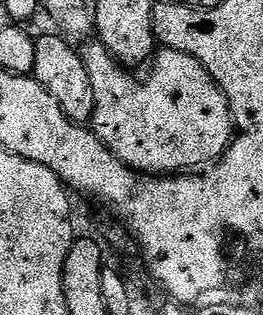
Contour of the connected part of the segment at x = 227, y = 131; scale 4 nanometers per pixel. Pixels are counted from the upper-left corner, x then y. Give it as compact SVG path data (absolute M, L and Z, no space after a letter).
M98 41L83 48L86 73L90 73L90 86L94 88L94 113L91 130L127 167L146 175L174 175L192 173L207 168L221 159L234 138L234 124L228 102L220 86L210 77L198 60L181 51L161 50L151 60L152 72L145 83L139 83L113 59L112 54Z

